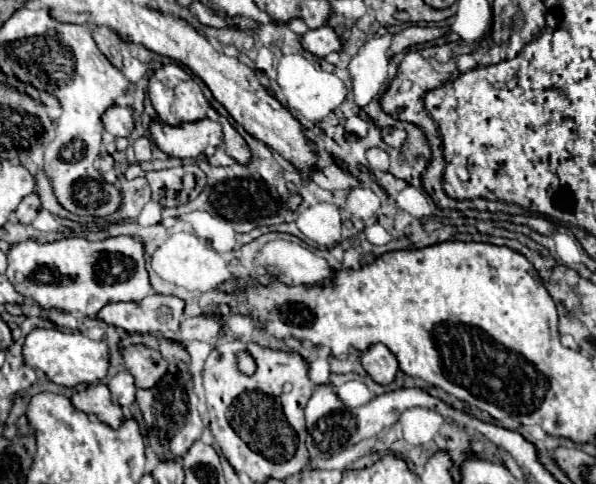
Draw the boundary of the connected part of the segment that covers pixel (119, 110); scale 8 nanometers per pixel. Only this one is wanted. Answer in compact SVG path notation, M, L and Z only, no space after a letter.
M115 105L115 107L105 111L103 125L105 125L105 131L109 131L115 137L131 137L133 129L135 129L133 111L127 107Z

